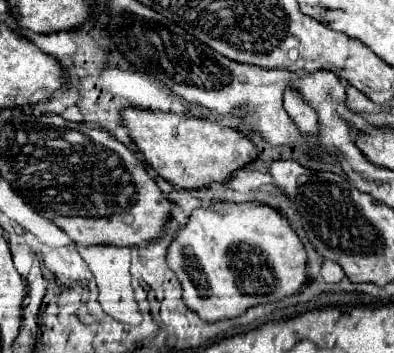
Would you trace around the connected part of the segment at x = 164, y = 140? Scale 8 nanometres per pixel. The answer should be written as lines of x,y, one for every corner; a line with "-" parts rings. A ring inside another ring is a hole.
126,107
122,109
120,115
122,115
122,125
128,129
144,163
158,177
172,183
176,189
198,189
198,187
208,187
210,183
220,183
228,179
236,169
250,163
252,157
256,159
256,147
240,131
232,127
222,127
220,123
210,119
198,119
190,115
176,115
176,113
164,113
152,109
136,109
136,107

